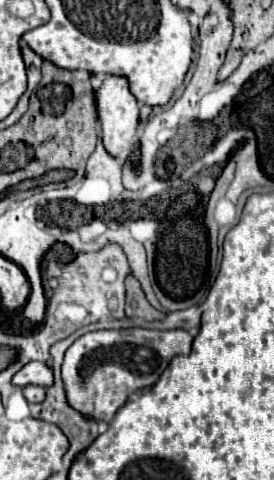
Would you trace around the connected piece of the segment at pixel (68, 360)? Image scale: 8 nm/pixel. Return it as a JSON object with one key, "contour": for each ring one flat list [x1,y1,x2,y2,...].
{"contour":[[100,330,80,336,66,352,62,364,62,380,70,406,90,414,90,418,110,420,132,392,156,384,164,368,174,356,190,354,194,336,186,330]]}

